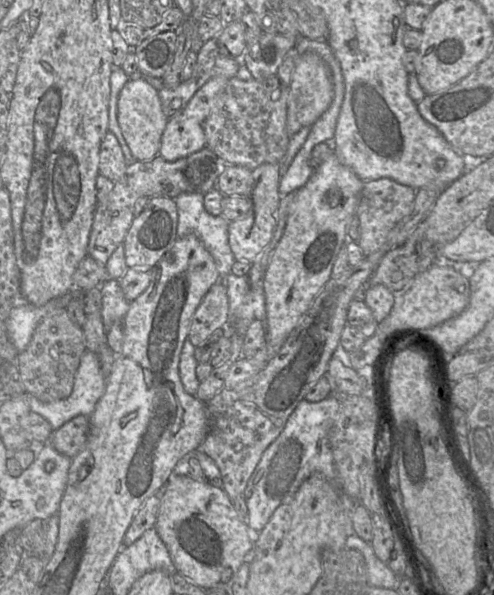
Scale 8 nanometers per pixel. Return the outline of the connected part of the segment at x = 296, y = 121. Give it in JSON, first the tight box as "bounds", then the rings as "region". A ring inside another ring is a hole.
{"bounds":[287,52,333,137],"region":[[[312,52],[296,54],[296,65],[289,86],[287,133],[292,137],[303,127],[311,127],[328,109],[333,100],[333,84],[323,60]]]}

